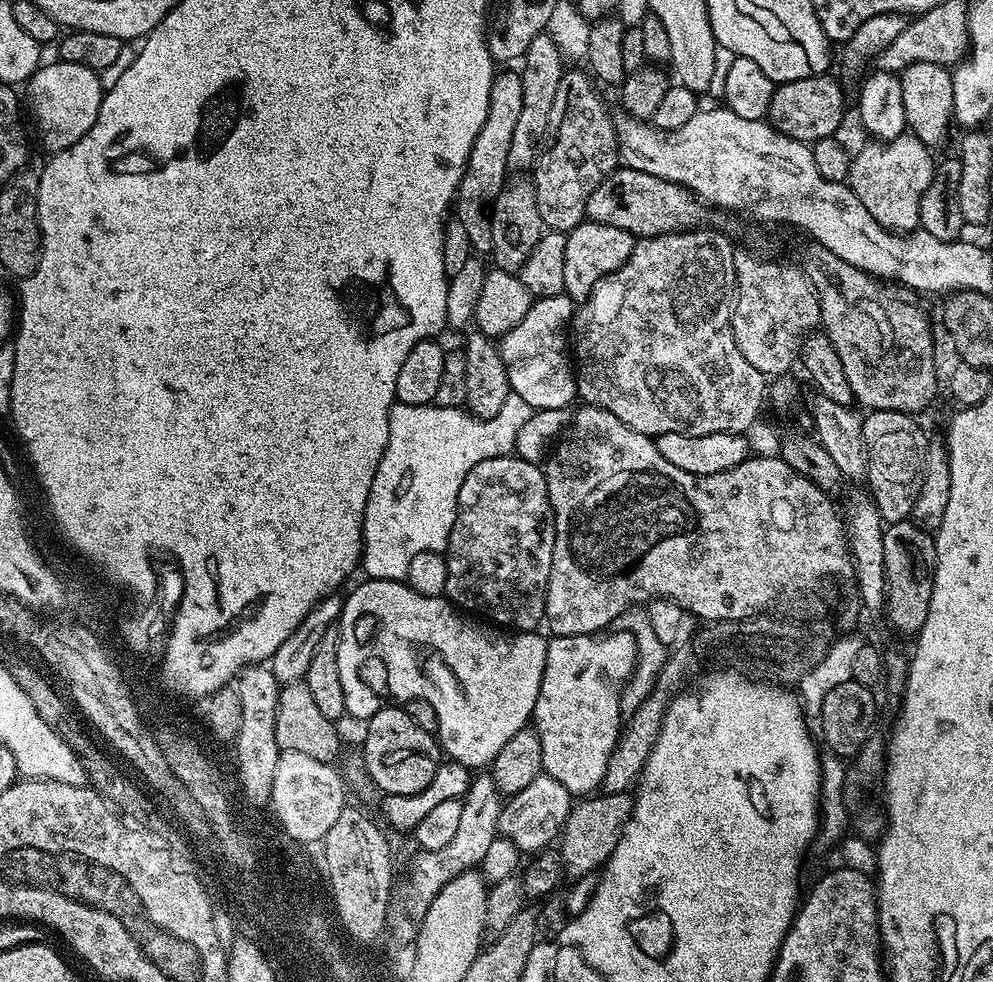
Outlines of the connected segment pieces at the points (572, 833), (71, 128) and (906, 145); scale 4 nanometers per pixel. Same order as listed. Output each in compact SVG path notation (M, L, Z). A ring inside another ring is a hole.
M619 792L592 794L573 803L558 837L558 859L567 875L569 872L572 878L579 878L603 869L614 846L618 846L618 838L622 834L625 822L632 816L632 802L633 797L628 792Z
M57 59L55 63L45 63L37 68L26 85L28 104L32 107L32 116L36 119L40 140L48 154L74 146L74 142L81 140L86 130L94 126L94 118L98 118L100 103L106 91L94 70L62 59Z
M905 134L883 142L868 142L860 153L852 156L852 165L848 171L847 185L858 194L858 202L870 210L870 214L883 228L897 234L912 234L920 228L920 203L934 179L933 153L927 144L916 136Z

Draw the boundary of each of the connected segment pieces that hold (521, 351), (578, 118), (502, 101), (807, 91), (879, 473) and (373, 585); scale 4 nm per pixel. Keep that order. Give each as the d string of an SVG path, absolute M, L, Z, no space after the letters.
M541 296L533 299L532 308L505 336L499 337L498 347L500 357L508 367L509 389L518 397L522 398L534 410L545 412L546 410L558 410L568 408L571 400L577 399L576 373L574 360L570 355L570 325L574 315L574 302L567 296Z
M565 71L562 82L558 82L548 119L548 135L534 161L538 214L542 214L545 229L565 234L584 223L590 194L618 167L613 113L608 113L597 81L584 72Z
M519 71L504 72L501 76L500 73L493 75L490 86L490 110L486 110L486 122L482 122L482 130L478 130L478 138L474 138L468 165L454 201L455 219L462 222L466 235L470 237L473 253L476 254L488 254L492 250L490 242L492 207L510 176L508 167L510 141L514 138L514 126L518 123L521 111L522 82Z
M825 74L777 83L772 89L767 115L772 127L809 146L817 140L835 137L844 120L844 92L839 82L830 77Z
M890 410L869 411L863 417L864 448L868 458L866 484L885 525L911 517L922 487L923 460L926 458L929 437L924 436L918 421L904 412Z
M365 579L349 596L343 597L344 609L340 611L338 627L338 678L342 678L342 694L346 694L346 713L360 722L366 722L378 710L382 710L389 702L407 702L414 698L422 698L434 706L434 714L438 714L438 743L443 755L456 760L469 770L484 770L491 765L493 758L518 734L518 730L529 727L534 702L538 702L538 690L542 686L542 670L546 670L546 650L548 640L540 637L539 631L522 632L519 630L501 630L480 618L473 618L457 608L451 600L444 596L427 596L418 594L404 580L370 580Z

